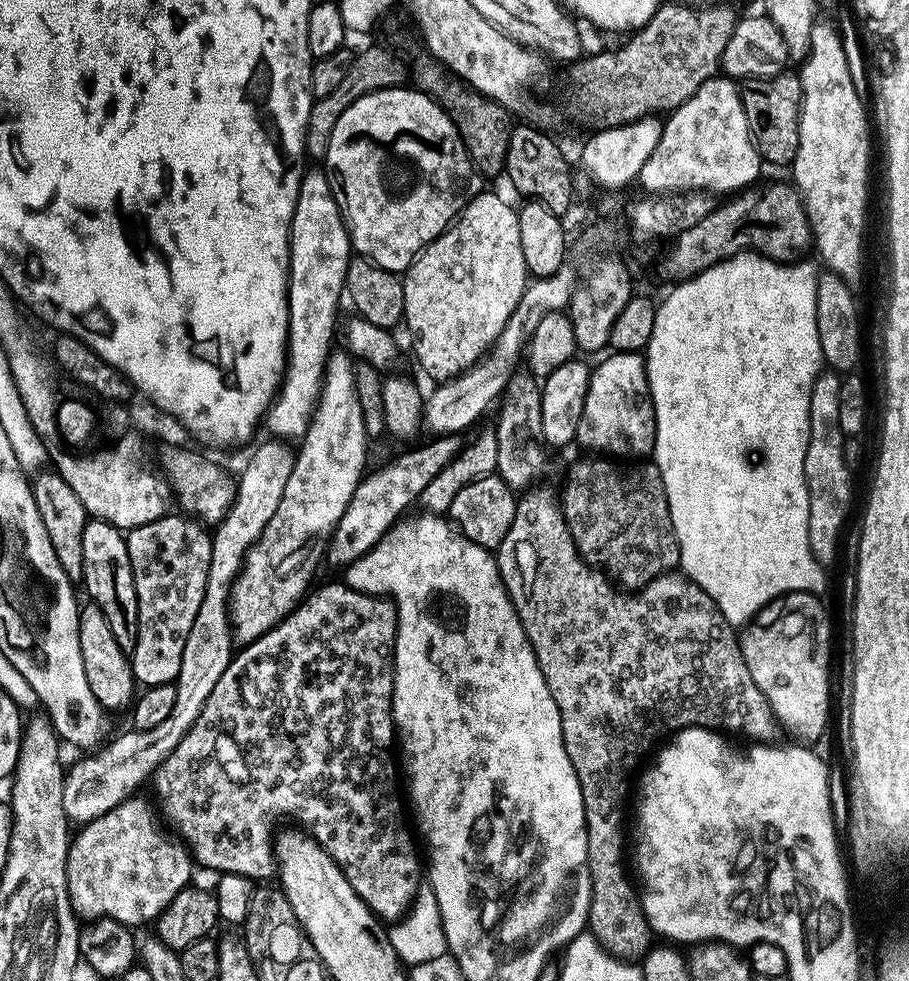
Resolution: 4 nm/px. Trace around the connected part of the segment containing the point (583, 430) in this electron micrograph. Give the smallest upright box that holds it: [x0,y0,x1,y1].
[575,352,656,458]

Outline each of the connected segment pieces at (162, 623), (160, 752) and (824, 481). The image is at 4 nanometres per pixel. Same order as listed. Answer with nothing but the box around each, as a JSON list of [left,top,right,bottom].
[[130,514,212,686],[62,678,215,826],[806,370,853,566]]

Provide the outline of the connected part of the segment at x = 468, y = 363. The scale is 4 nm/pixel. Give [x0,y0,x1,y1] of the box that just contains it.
[403,192,530,382]

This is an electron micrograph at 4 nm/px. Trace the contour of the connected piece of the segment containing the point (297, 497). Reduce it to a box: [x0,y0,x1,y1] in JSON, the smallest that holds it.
[230,351,370,645]

